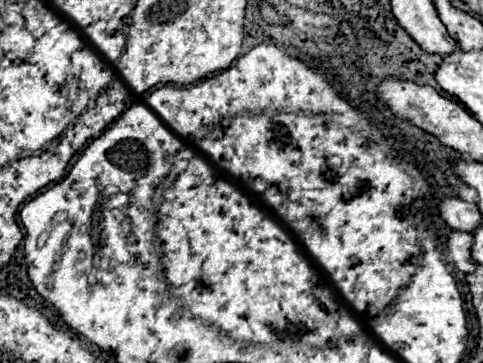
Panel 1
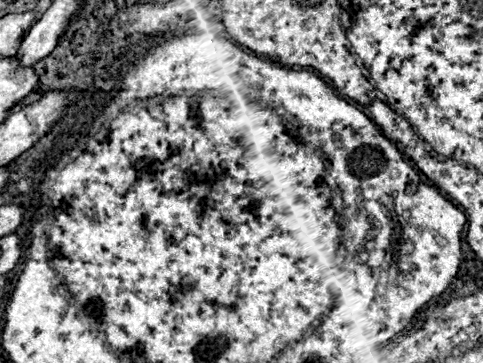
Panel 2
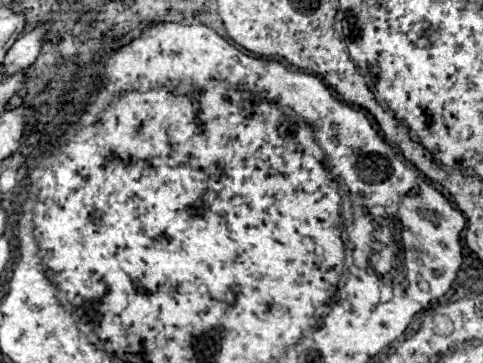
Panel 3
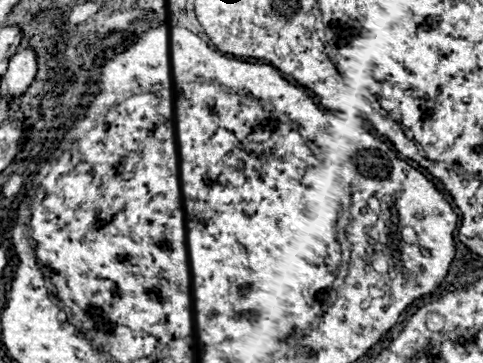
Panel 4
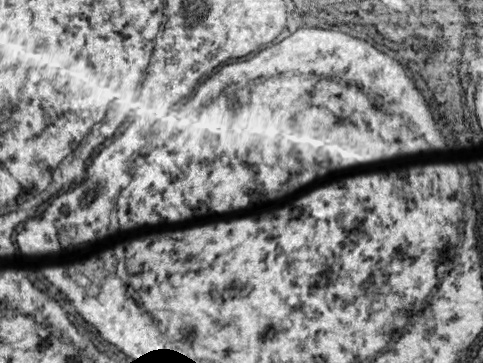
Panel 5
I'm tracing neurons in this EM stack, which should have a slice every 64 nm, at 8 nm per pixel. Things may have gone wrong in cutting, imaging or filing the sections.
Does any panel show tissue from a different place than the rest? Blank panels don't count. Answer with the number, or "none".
none

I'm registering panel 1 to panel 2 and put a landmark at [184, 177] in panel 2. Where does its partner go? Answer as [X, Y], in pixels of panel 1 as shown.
[286, 187]

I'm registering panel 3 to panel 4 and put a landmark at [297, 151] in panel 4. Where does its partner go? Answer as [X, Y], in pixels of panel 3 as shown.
[314, 145]

